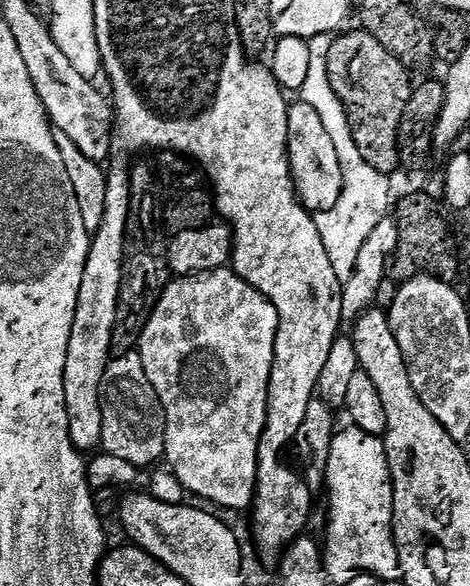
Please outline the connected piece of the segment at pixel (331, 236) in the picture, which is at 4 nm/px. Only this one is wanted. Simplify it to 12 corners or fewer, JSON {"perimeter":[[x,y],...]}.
{"perimeter":[[328,34],[308,44],[299,90],[339,153],[345,187],[313,215],[338,284],[386,218],[386,176],[363,161],[327,73]]}

